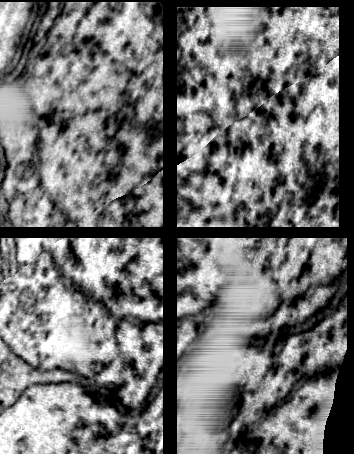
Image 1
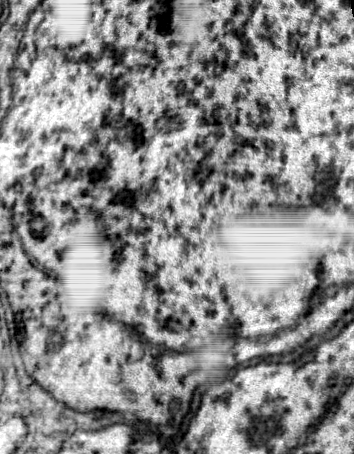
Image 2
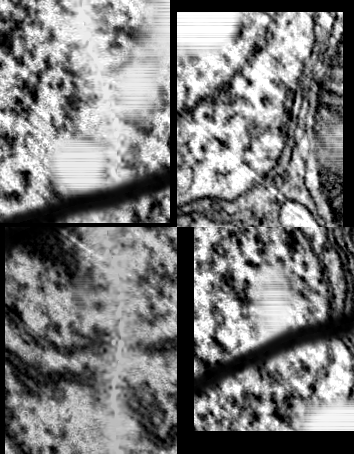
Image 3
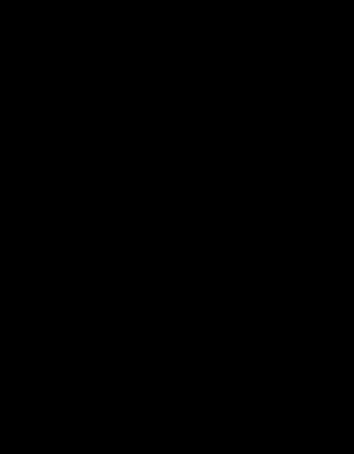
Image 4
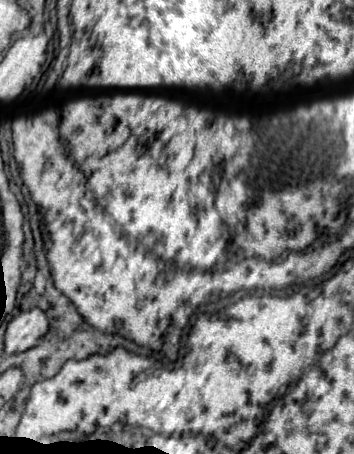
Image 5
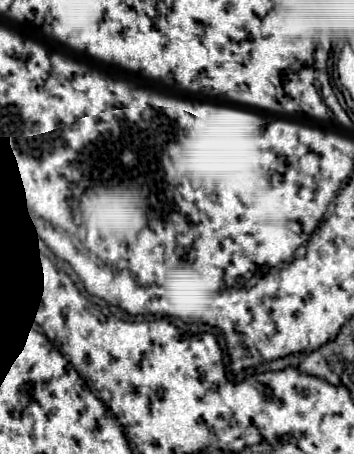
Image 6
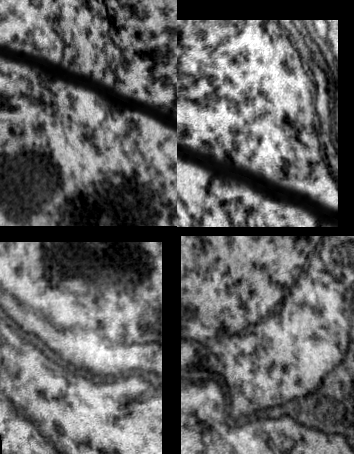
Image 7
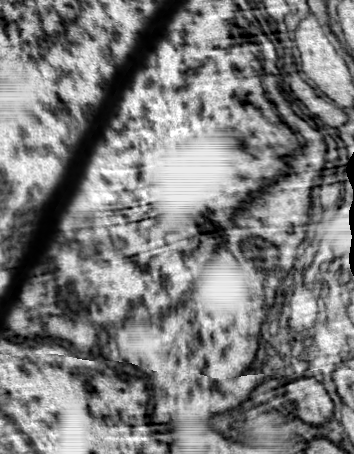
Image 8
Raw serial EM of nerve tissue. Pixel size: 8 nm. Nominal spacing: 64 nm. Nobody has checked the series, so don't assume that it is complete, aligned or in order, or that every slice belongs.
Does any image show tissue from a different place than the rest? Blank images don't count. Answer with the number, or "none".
none

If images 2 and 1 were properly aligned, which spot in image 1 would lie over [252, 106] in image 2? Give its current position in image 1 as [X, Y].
[287, 67]

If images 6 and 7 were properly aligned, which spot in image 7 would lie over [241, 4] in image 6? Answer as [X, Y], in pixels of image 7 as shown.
[250, 55]

